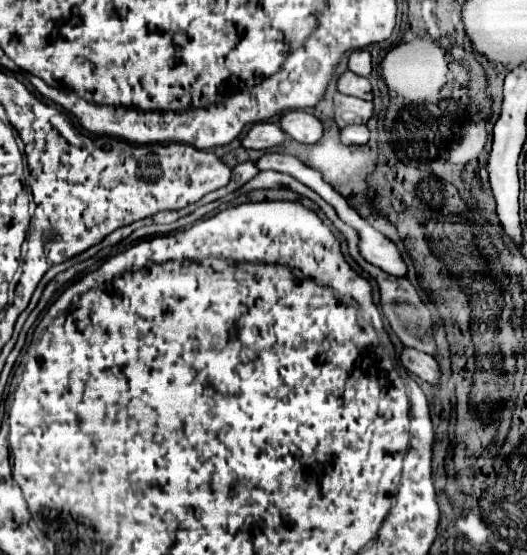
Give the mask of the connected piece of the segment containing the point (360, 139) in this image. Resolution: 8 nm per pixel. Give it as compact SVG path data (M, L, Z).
M349 125L341 129L341 143L363 145L369 141L369 129L365 125Z

